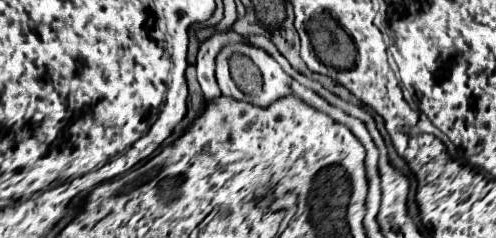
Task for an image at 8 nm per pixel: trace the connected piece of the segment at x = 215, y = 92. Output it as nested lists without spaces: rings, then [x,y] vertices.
[[[229,30],[229,32],[223,32],[223,34],[211,36],[199,48],[199,54],[197,54],[197,80],[201,84],[201,90],[203,90],[207,102],[215,100],[217,96],[221,96],[221,90],[217,88],[217,80],[215,80],[215,58],[217,58],[217,52],[221,52],[227,44],[235,44],[235,42],[247,44],[249,40],[245,40],[237,32]]]

